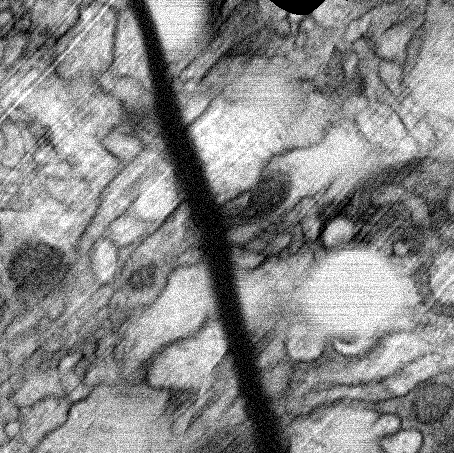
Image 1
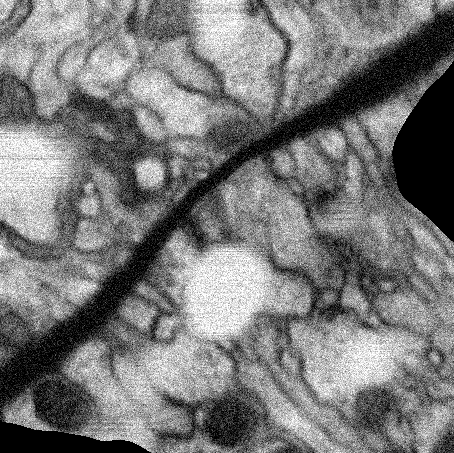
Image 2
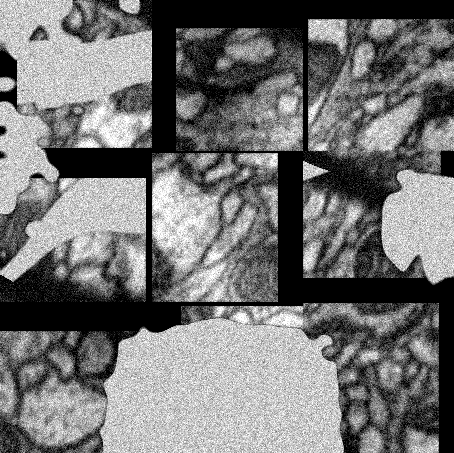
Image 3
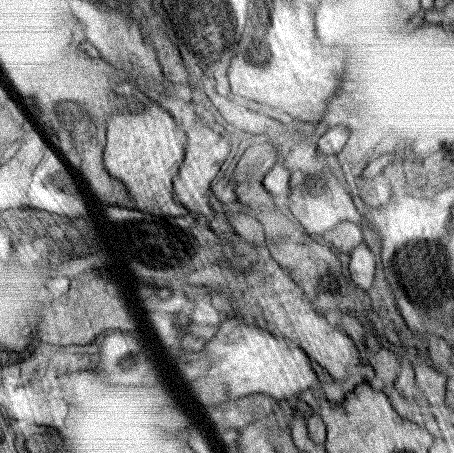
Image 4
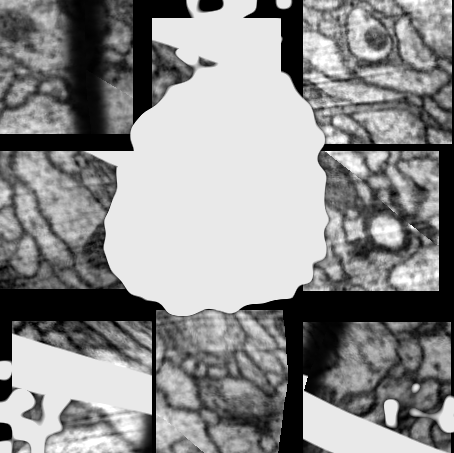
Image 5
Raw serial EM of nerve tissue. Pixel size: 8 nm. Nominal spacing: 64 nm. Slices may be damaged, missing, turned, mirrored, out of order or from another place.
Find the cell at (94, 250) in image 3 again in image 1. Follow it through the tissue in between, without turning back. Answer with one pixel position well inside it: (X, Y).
(413, 6)

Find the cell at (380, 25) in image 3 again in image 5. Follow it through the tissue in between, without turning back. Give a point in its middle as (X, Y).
(4, 226)

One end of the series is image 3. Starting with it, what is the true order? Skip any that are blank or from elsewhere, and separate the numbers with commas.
3, 4, 1, 2, 5

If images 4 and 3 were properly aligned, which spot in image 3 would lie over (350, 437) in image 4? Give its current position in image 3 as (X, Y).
(194, 220)

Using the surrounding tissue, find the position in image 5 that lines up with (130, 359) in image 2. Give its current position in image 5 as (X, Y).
(446, 133)

